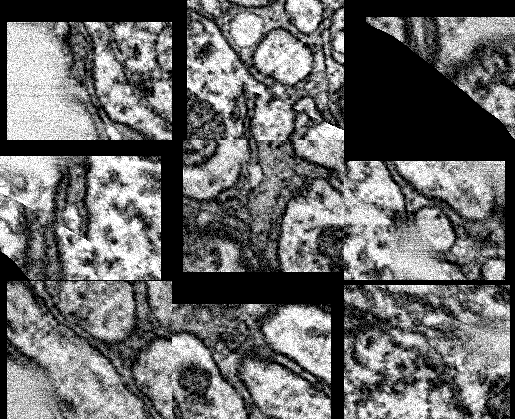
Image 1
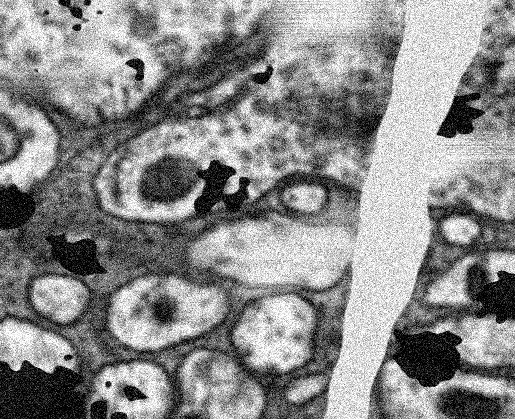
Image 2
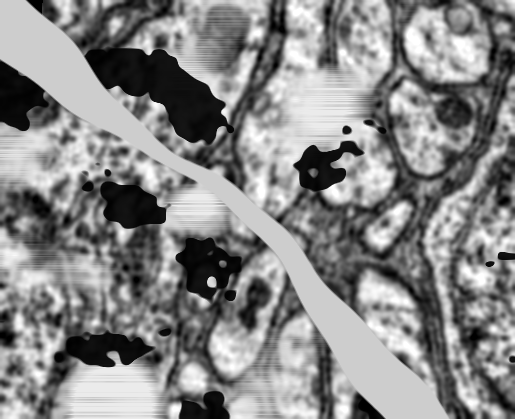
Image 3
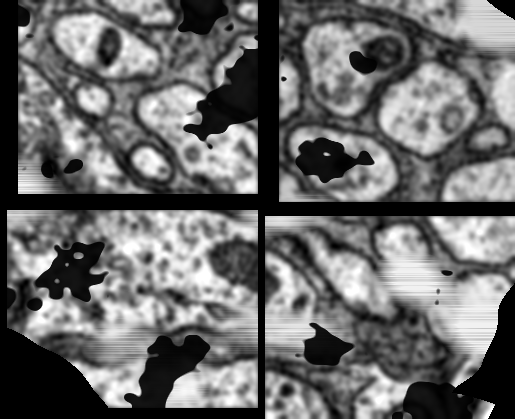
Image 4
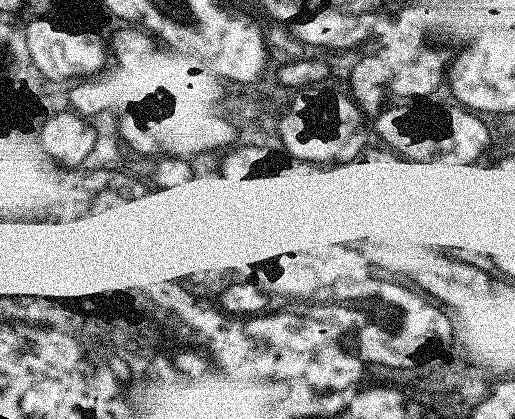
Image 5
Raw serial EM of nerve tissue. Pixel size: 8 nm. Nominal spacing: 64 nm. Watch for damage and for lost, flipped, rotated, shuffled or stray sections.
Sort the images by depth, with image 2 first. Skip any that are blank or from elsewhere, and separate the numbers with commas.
2, 4, 5, 3, 1

